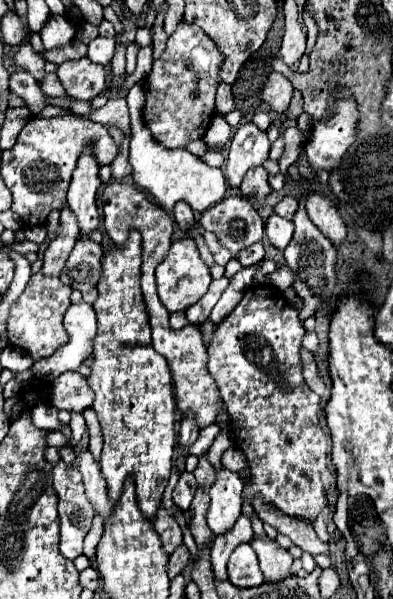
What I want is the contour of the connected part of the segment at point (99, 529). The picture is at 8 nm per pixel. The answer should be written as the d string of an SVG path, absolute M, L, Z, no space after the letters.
M95 515L92 521L92 526L84 539L84 554L90 558L90 562L94 560L94 552L96 552L96 544L100 541L103 534L102 519Z

